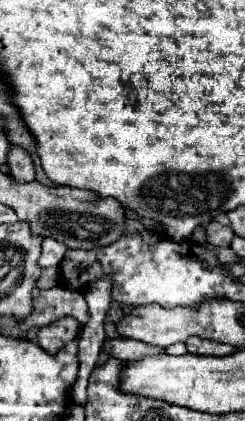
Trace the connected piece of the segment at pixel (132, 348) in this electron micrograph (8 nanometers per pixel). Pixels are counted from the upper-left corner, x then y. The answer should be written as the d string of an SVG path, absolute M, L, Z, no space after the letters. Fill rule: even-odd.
M106 339L102 349L114 357L114 359L120 359L120 361L138 361L142 357L148 357L148 355L160 355L164 351L160 349L152 349L150 345L140 345L138 341L128 341L128 339Z

